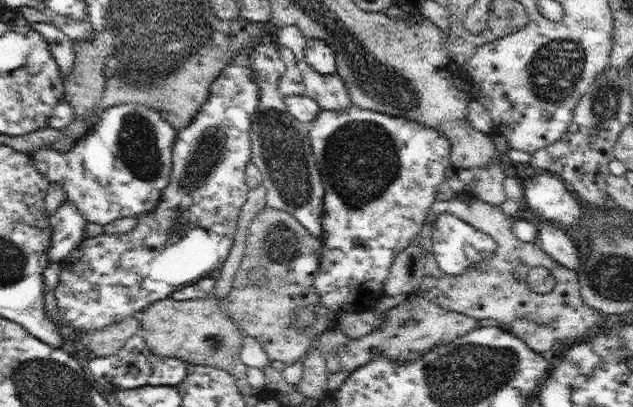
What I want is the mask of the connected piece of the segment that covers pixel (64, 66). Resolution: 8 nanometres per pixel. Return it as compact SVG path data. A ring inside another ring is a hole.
M53 21L33 23L31 28L40 33L46 43L49 43L52 56L64 81L74 67L75 53L72 40Z

